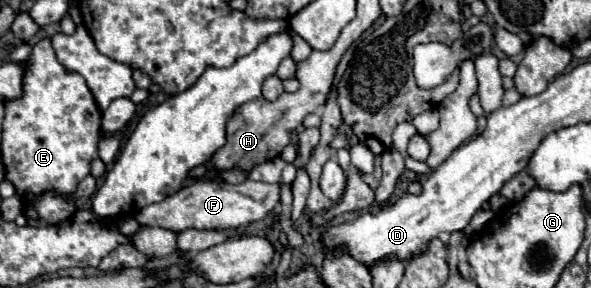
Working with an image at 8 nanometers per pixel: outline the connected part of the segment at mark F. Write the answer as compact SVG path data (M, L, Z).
M244 180L242 184L228 184L228 182L196 182L192 186L184 186L180 192L164 198L158 204L144 206L134 218L140 226L150 228L168 228L174 234L184 230L226 230L246 226L250 222L262 220L270 214L280 202L280 186L282 184L264 184L254 180Z

